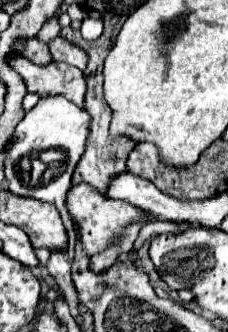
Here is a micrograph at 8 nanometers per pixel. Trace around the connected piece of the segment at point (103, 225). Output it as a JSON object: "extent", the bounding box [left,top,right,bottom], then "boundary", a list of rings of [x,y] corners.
{"extent":[66,184,150,256],"boundary":[[[78,184],[76,188],[72,188],[66,196],[66,206],[68,206],[70,216],[80,226],[84,252],[88,252],[88,256],[94,256],[96,252],[102,252],[108,246],[110,240],[120,238],[120,232],[124,232],[124,228],[128,224],[150,222],[150,220],[144,220],[144,214],[138,208],[132,208],[132,204],[128,204],[124,200],[112,200],[112,198],[100,196],[98,192],[92,192],[92,188],[88,188],[88,184]]]}

